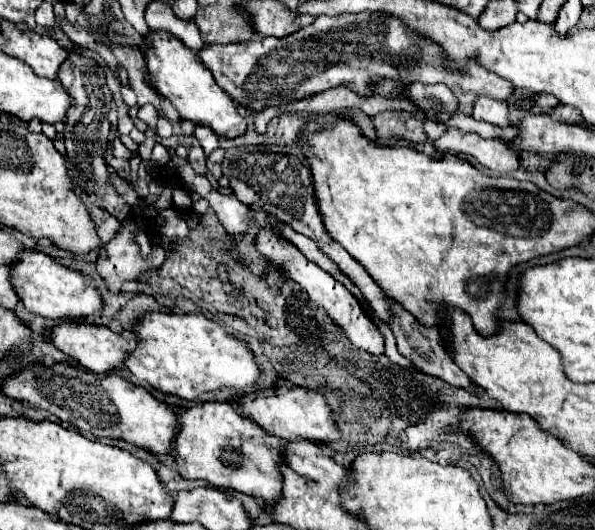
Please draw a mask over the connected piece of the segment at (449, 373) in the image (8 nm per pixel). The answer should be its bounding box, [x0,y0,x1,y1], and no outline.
[391,303,473,393]

